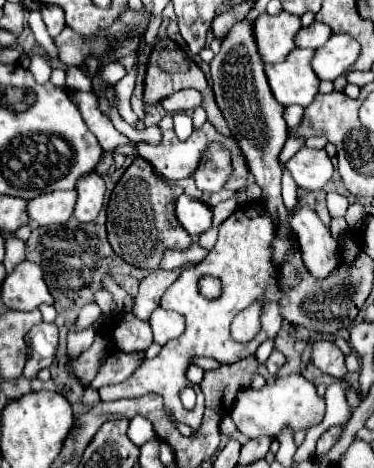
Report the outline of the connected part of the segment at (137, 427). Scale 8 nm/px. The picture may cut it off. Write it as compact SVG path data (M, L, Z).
M136 416L136 418L130 420L128 436L130 436L130 440L132 440L138 448L142 448L144 444L148 444L148 442L152 442L152 440L160 442L158 436L156 436L156 432L154 432L152 422L150 422L148 418L144 418L144 416Z

